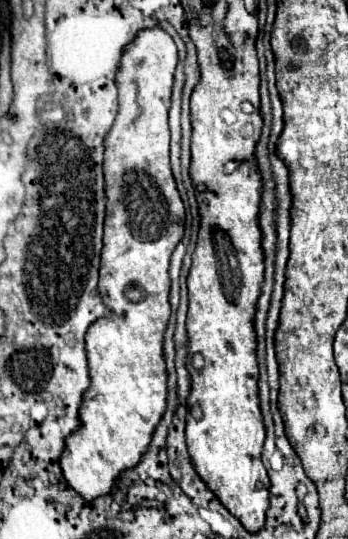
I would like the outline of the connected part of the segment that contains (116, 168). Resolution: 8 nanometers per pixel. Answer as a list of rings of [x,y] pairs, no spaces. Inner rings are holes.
[[[146,27],[142,31],[138,31],[138,35],[126,45],[126,51],[122,53],[120,65],[118,65],[118,75],[116,75],[116,83],[118,83],[118,115],[110,127],[110,131],[106,133],[104,139],[104,183],[106,183],[106,223],[104,223],[104,237],[102,237],[102,267],[100,267],[100,279],[98,279],[98,291],[102,295],[104,305],[110,309],[110,317],[106,319],[96,319],[88,331],[86,331],[86,357],[88,357],[88,373],[90,373],[90,387],[86,389],[86,395],[82,395],[82,405],[78,409],[78,419],[80,419],[80,427],[78,431],[72,431],[66,437],[66,447],[62,451],[62,459],[60,459],[60,469],[64,479],[68,481],[68,485],[78,491],[86,501],[94,501],[100,495],[108,495],[112,491],[112,485],[116,481],[116,477],[128,469],[134,467],[140,457],[144,455],[144,451],[150,445],[152,433],[160,421],[160,417],[166,411],[166,365],[164,365],[164,355],[162,355],[162,337],[164,337],[164,329],[166,323],[170,319],[170,303],[168,303],[168,291],[170,291],[170,277],[168,277],[168,265],[170,265],[170,255],[176,247],[176,243],[180,241],[180,237],[184,235],[184,205],[182,199],[176,191],[176,183],[170,171],[170,129],[168,129],[168,109],[170,109],[170,93],[172,93],[172,83],[174,83],[174,69],[178,63],[178,51],[176,45],[172,41],[172,37],[160,29],[160,27]]]

